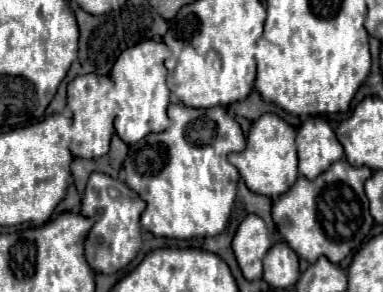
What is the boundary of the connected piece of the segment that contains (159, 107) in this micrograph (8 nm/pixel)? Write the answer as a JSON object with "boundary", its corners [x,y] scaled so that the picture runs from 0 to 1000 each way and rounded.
{"boundary":[[[384,137],[358,158],[332,164],[300,212],[290,240],[290,274],[300,288],[300,322],[305,322],[305,363],[311,390],[300,404],[300,445],[305,466],[326,493],[352,493],[384,459],[399,452],[431,452],[441,438],[441,404],[436,404],[436,363],[441,363],[441,301],[431,288],[431,205],[446,192],[441,164],[420,137]]]}

